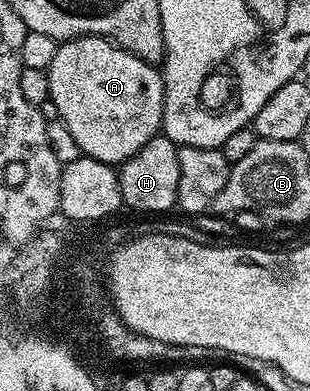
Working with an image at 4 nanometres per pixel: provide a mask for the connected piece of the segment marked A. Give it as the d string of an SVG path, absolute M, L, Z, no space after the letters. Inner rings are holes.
M78 36L70 38L68 42L60 43L55 52L55 60L51 60L49 69L49 102L57 109L59 117L65 121L65 130L73 137L73 142L78 146L80 153L87 158L94 158L100 162L106 162L111 167L120 167L122 162L126 162L147 140L151 140L157 134L162 133L161 121L163 120L163 108L165 107L165 80L162 71L152 62L145 62L139 56L135 56L130 50L124 50L116 42L104 36Z

